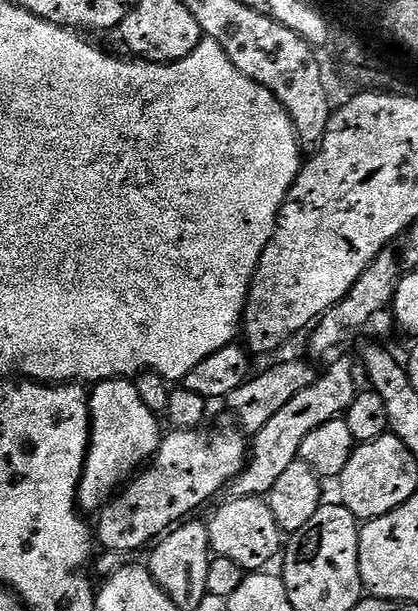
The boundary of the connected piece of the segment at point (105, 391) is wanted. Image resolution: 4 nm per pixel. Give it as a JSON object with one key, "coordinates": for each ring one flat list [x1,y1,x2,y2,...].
{"coordinates":[[130,378,104,379,94,384,90,390,89,416,89,447,81,471,77,501,78,508,91,515,100,512,116,491,156,454,163,430,158,414,144,405,136,382]]}

